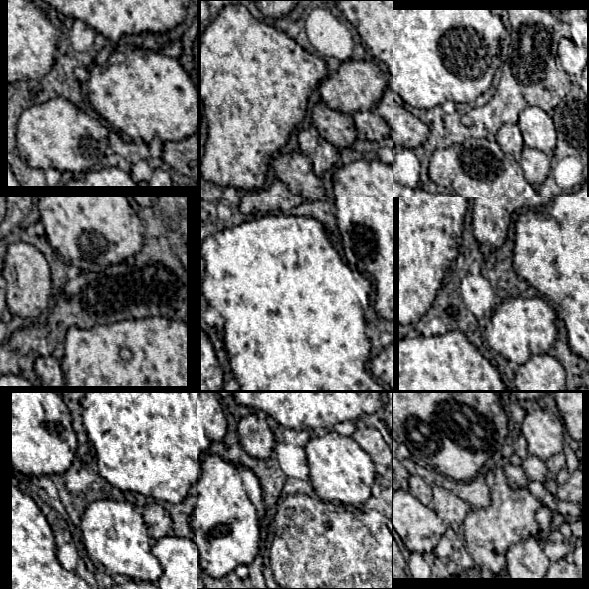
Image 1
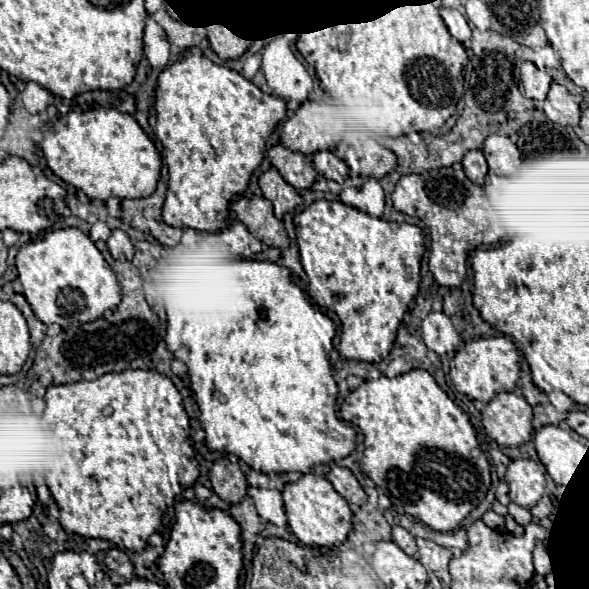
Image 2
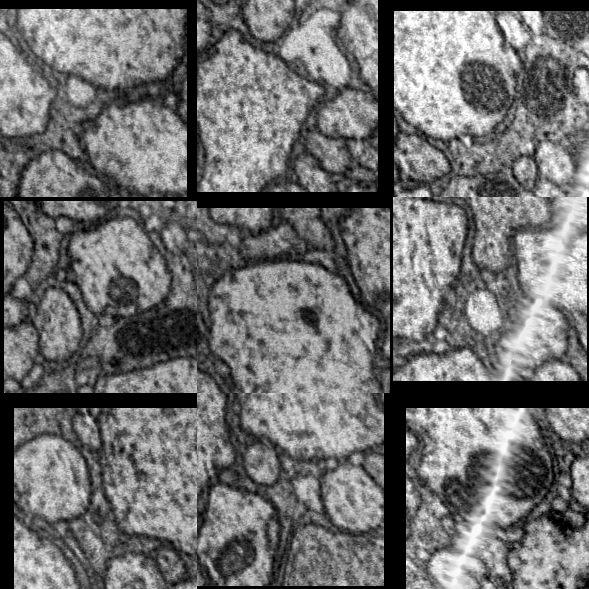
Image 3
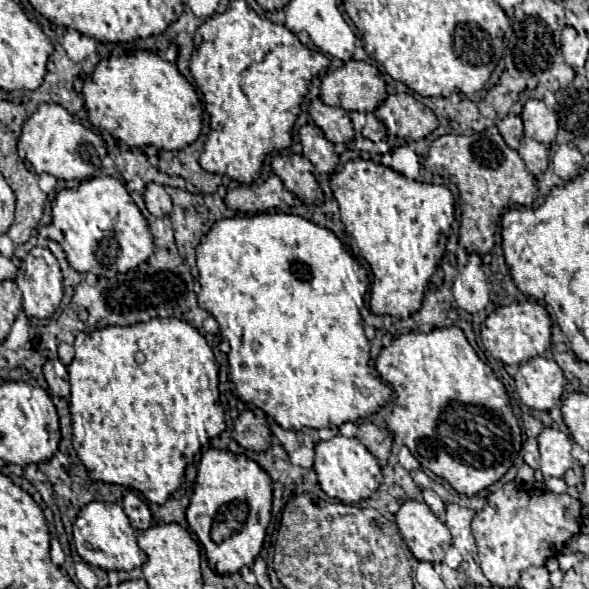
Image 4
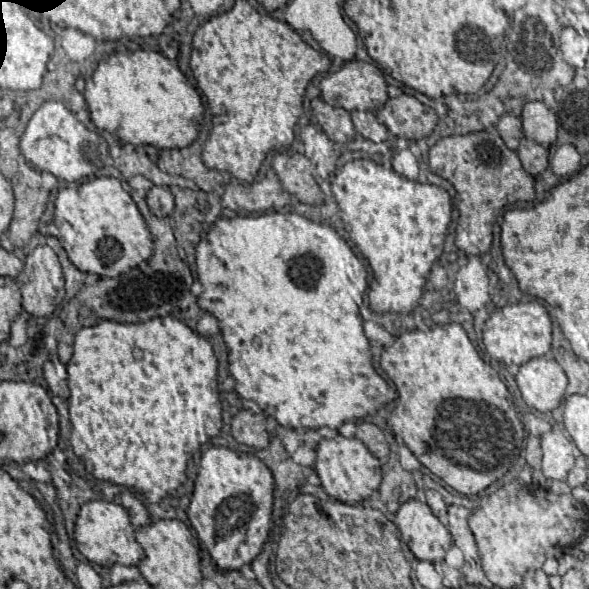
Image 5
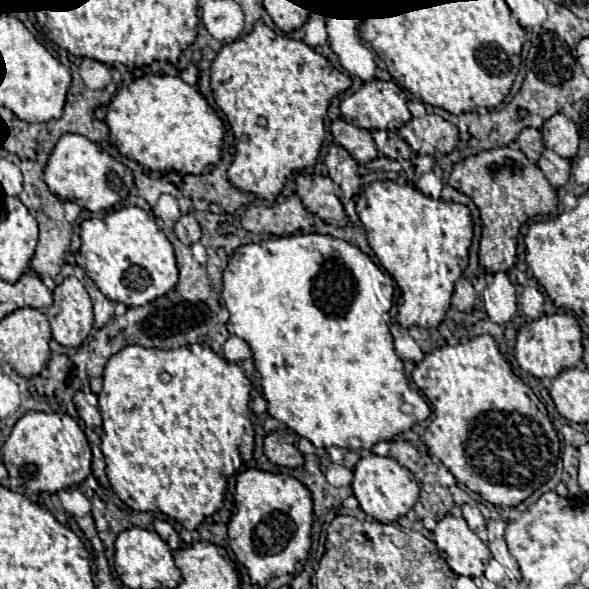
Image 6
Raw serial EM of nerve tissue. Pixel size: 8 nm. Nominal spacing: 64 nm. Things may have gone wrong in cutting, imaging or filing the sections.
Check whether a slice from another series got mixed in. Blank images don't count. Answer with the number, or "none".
none

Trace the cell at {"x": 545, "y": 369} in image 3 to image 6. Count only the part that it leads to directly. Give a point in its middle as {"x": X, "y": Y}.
{"x": 577, "y": 395}

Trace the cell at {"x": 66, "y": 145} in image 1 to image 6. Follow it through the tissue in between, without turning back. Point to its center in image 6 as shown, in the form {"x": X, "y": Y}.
{"x": 80, "y": 170}

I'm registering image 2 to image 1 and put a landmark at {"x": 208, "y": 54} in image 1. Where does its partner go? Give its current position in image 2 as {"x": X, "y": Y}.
{"x": 164, "y": 100}

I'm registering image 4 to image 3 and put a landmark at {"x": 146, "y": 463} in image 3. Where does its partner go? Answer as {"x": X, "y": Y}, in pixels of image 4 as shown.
{"x": 116, "y": 412}

